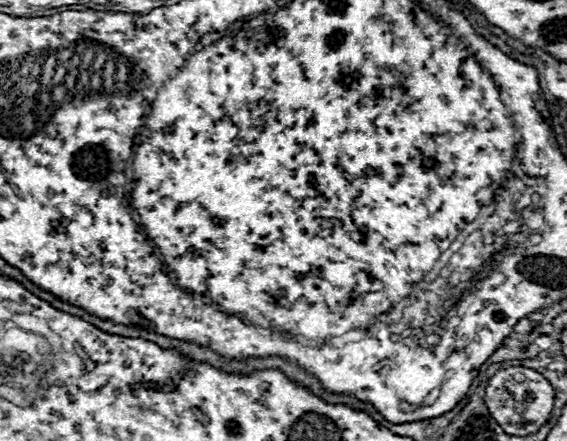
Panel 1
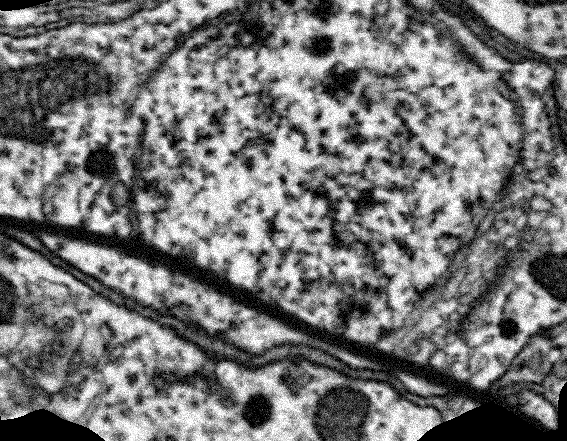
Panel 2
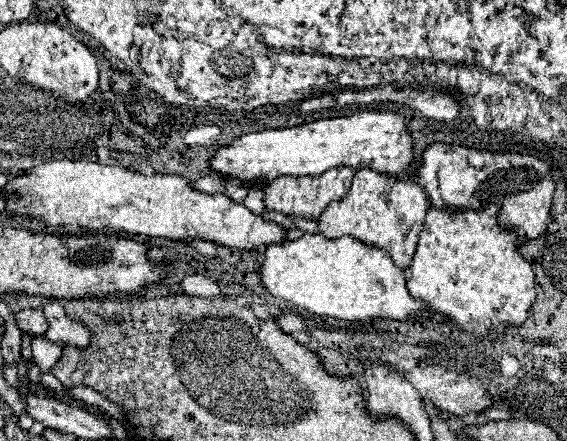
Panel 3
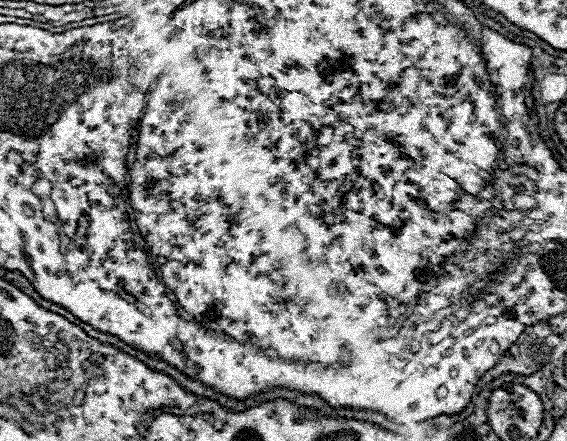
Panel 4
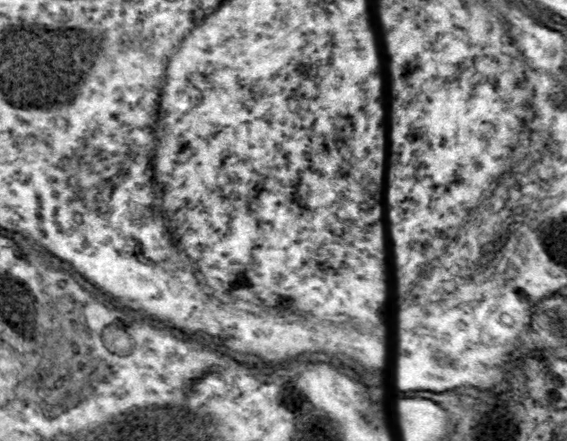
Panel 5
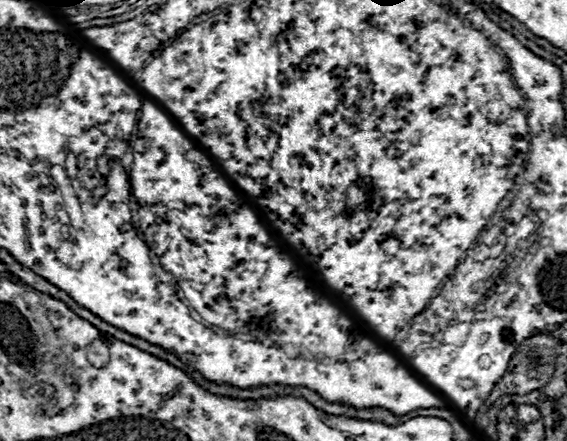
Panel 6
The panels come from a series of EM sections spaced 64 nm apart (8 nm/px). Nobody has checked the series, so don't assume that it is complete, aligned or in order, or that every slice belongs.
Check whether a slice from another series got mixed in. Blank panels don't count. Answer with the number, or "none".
3

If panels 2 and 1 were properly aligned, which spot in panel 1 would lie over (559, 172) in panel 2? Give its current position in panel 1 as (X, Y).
(561, 179)

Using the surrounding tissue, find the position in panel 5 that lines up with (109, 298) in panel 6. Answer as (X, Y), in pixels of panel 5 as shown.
(123, 282)

